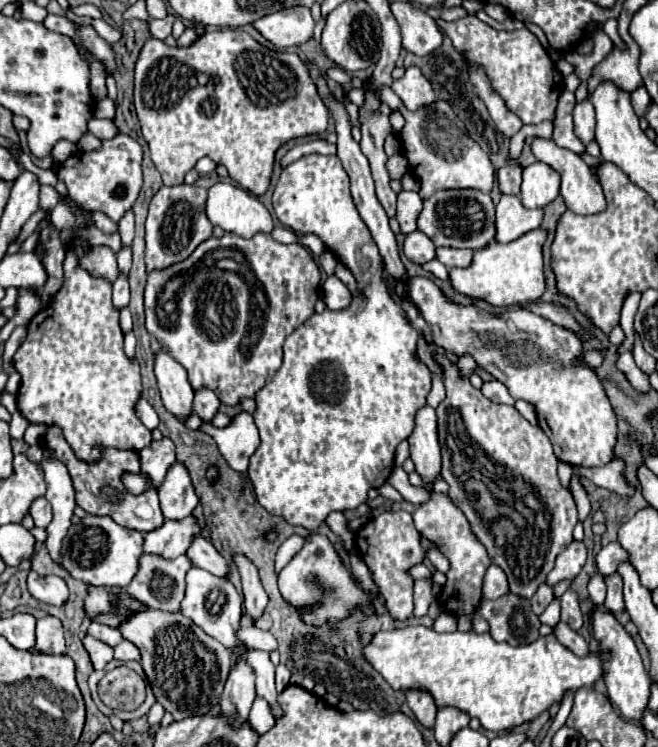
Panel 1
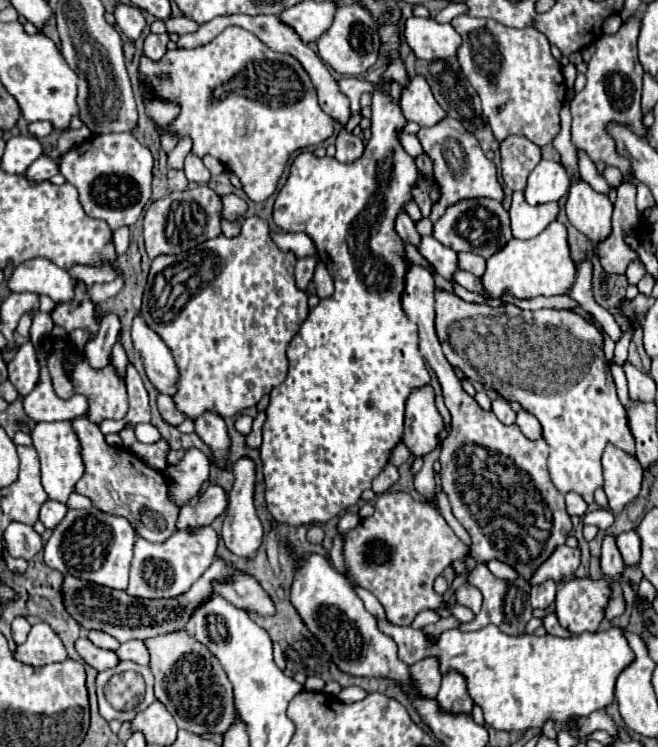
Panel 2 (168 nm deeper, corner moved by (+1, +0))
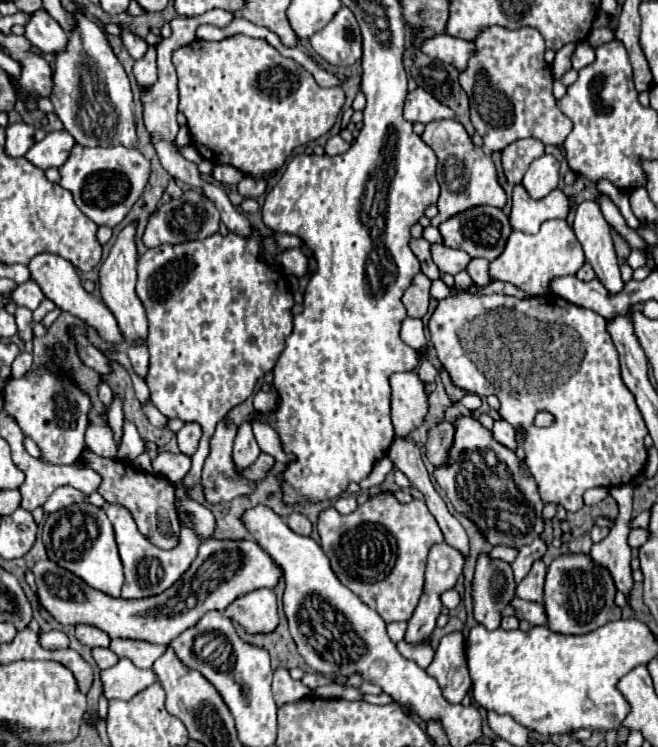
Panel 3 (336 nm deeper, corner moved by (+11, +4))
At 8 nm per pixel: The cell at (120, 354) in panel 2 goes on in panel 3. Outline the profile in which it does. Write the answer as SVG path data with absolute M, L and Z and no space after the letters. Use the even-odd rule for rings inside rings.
M114 397L110 409L108 409L108 425L114 431L114 441L120 445L122 441L122 427L124 427L124 413L122 413L122 401L120 397Z

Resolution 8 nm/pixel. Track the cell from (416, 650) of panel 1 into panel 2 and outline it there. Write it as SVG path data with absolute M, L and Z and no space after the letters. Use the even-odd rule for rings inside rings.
M384 619L384 633L396 641L398 659L404 661L406 665L414 665L414 661L420 661L426 657L438 657L438 665L442 673L448 673L448 671L462 673L462 677L466 677L466 685L472 701L484 711L486 723L498 731L540 729L546 719L554 719L556 723L566 723L572 715L584 717L584 715L590 715L592 711L606 709L606 705L610 705L614 699L616 677L634 659L634 653L628 647L620 627L610 627L604 633L582 633L568 639L560 639L554 635L510 637L510 635L504 635L496 625L488 625L484 629L470 631L470 633L450 629L450 631L444 631L438 639L430 639L420 629L390 625Z

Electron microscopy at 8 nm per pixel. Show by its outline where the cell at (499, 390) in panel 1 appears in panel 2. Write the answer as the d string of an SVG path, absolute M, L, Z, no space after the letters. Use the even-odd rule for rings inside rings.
M502 397L492 401L492 411L494 411L494 415L496 415L502 423L506 423L506 425L510 425L510 423L516 421L516 413L512 411L510 401L506 401L506 399L502 399Z

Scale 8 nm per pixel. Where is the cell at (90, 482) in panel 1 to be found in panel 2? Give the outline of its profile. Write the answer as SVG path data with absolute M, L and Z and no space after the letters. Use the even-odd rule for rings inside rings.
M76 417L72 419L72 429L74 433L78 433L78 441L82 445L82 461L84 461L84 477L78 481L76 485L76 493L92 499L92 505L104 513L110 513L110 515L118 515L118 517L124 517L130 521L130 525L134 527L134 531L148 539L148 541L154 541L154 543L162 543L166 541L174 531L176 531L176 517L178 517L178 511L180 507L176 507L170 499L168 499L168 481L162 473L150 469L148 465L144 465L138 457L134 457L134 453L130 453L128 449L122 449L122 447L112 447L104 441L104 435L100 431L98 425L90 423L88 419L84 417Z

